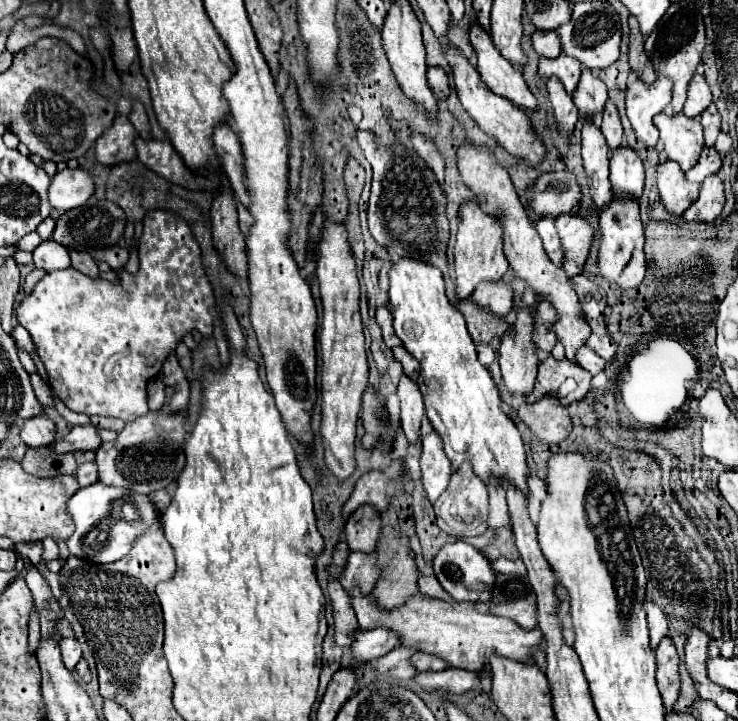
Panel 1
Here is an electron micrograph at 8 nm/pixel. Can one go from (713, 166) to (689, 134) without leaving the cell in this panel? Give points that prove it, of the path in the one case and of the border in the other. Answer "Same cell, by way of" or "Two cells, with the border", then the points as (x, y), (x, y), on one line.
Two cells, with the border (685, 173), (689, 172), (690, 168), (694, 168), (694, 166), (696, 166), (698, 160), (700, 159), (701, 153), (703, 152), (703, 149), (705, 147)

